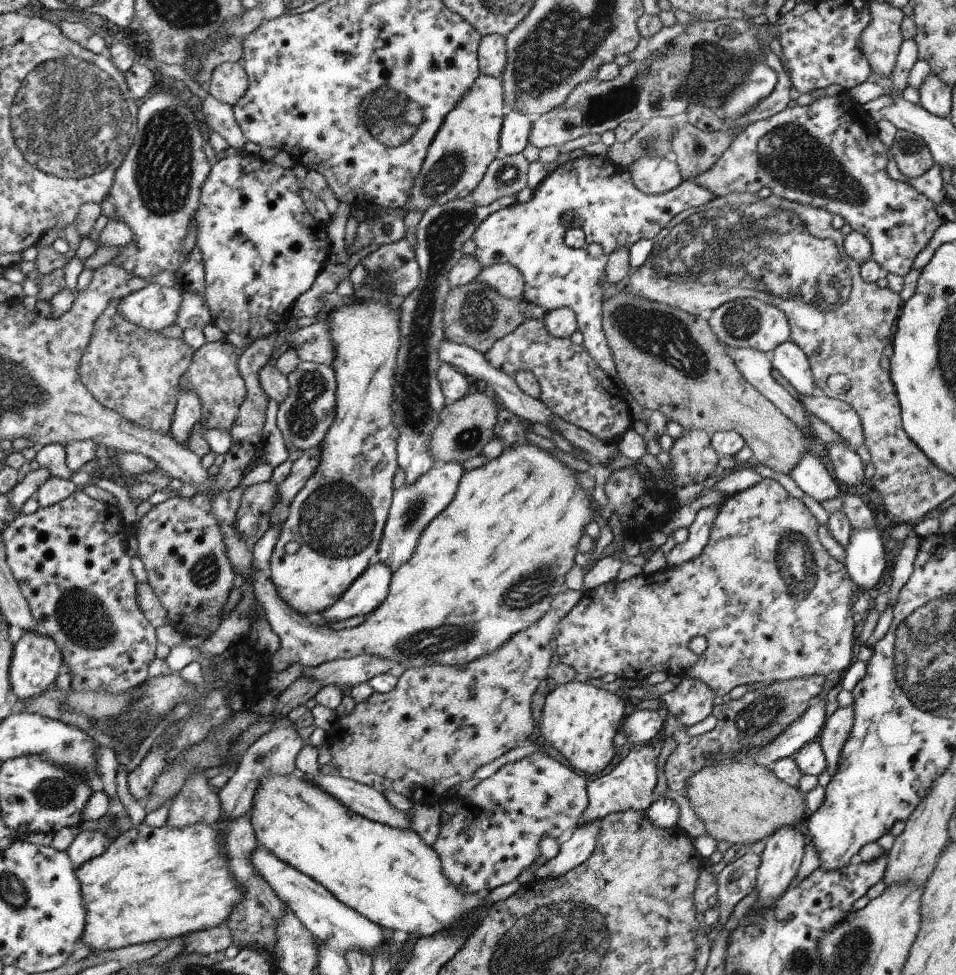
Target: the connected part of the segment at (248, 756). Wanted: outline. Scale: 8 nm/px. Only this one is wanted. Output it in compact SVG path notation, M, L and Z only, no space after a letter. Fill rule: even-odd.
M280 726L265 733L258 738L246 750L246 753L240 759L240 765L234 771L234 776L228 780L228 783L218 792L220 804L222 804L222 820L236 820L240 816L245 816L253 807L254 796L256 790L260 786L260 782L266 776L286 776L294 772L294 760L298 756L298 752L302 750L304 742L298 736L298 730L288 726Z

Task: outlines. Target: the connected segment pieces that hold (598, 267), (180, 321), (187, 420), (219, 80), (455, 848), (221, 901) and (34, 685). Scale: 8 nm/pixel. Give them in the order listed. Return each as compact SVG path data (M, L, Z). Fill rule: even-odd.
M583 155L573 161L564 162L549 173L546 179L534 183L534 196L528 202L516 202L507 208L502 208L498 212L490 214L484 220L476 232L472 234L471 240L476 244L474 258L482 266L482 270L494 266L494 264L508 263L514 266L524 278L524 291L522 298L531 306L540 306L545 310L552 311L559 308L570 308L576 314L578 330L584 336L583 346L594 358L594 362L606 372L606 376L612 378L620 385L618 374L612 354L604 335L602 326L602 298L605 290L599 283L606 282L606 264L608 256L622 248L622 246L632 246L641 239L652 239L670 223L670 220L694 206L703 206L717 196L710 194L706 188L696 186L692 181L683 181L680 186L673 190L668 190L663 194L645 194L641 192L632 182L632 176L628 169L622 169L609 160L606 156ZM566 212L574 212L580 218L584 218L581 229L586 235L586 243L577 250L569 248L565 244L566 226L562 224L562 216ZM596 243L601 246L603 252L600 256L592 258L587 251L590 244Z
M182 292L181 311L174 324L178 325L182 330L188 328L201 328L208 326L212 322L210 308L206 305L205 298L198 296L196 292Z
M192 390L180 392L177 395L177 409L173 418L173 427L170 428L170 436L180 445L189 443L188 436L193 430L194 424L201 420L202 402L200 396Z
M237 62L220 63L214 68L209 94L219 102L233 107L248 89L249 81L244 68Z
M542 751L505 764L493 776L481 780L470 796L461 798L464 806L440 826L433 850L440 856L444 876L456 888L462 888L462 892L492 891L516 881L521 872L534 865L535 860L543 854L540 852L540 840L550 837L561 841L584 825L584 812L589 804L586 791L589 782L570 769Z
M145 822L118 836L101 856L77 868L86 904L84 940L92 950L117 950L190 935L224 925L230 912L242 904L244 890L230 872L230 857L224 854L222 830L214 824L192 824L176 828L152 828Z
M24 632L24 636L14 646L13 667L10 668L10 684L14 694L22 702L30 700L32 696L38 696L52 688L64 667L64 657L61 649L52 638L36 632Z

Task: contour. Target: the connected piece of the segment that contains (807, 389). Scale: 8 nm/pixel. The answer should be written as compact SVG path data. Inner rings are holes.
M794 342L780 344L770 352L773 368L795 388L800 396L816 396L820 394L818 386L814 384L812 368L809 360Z

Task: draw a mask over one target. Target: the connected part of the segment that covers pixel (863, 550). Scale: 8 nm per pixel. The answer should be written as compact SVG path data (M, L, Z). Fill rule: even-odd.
M872 526L853 530L846 546L844 563L852 582L860 591L880 586L880 578L886 570L886 552L882 532Z

